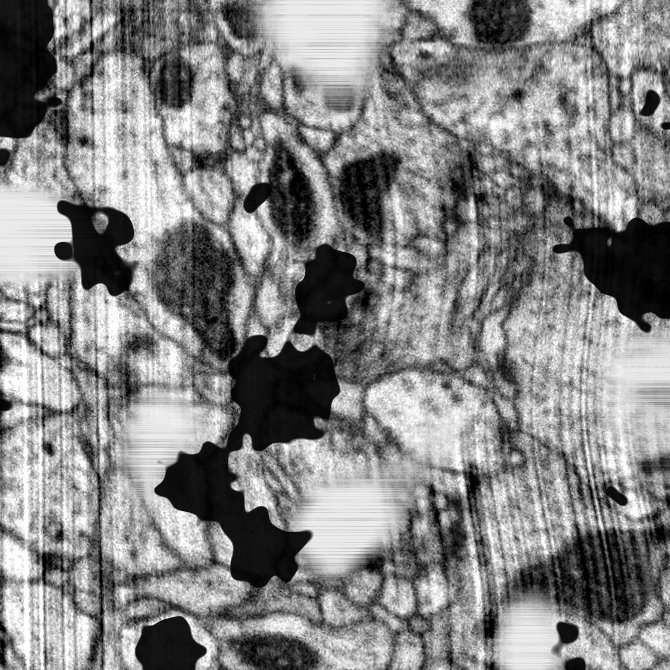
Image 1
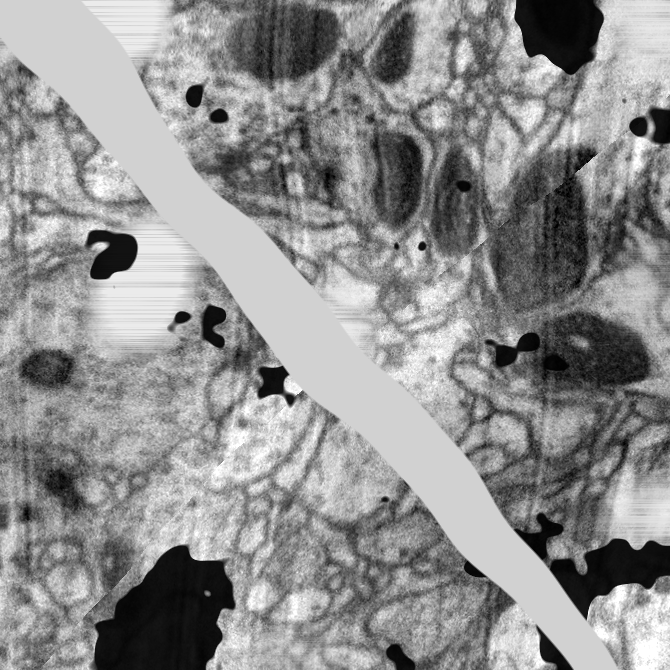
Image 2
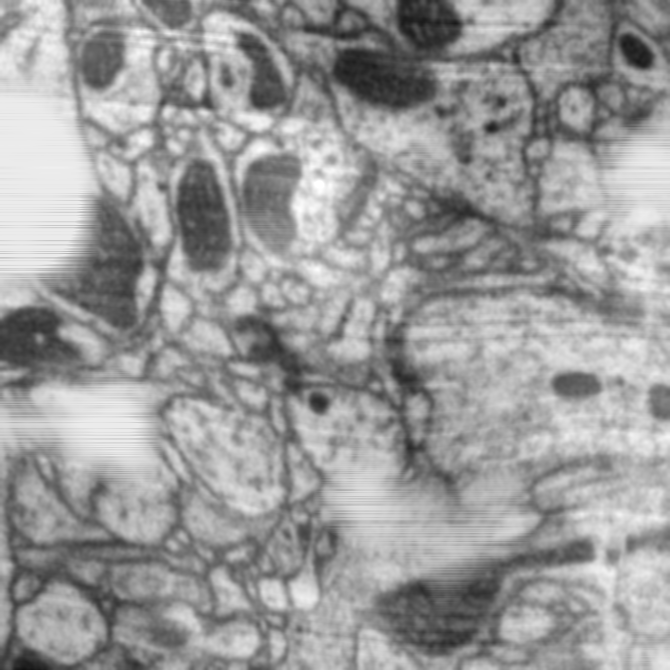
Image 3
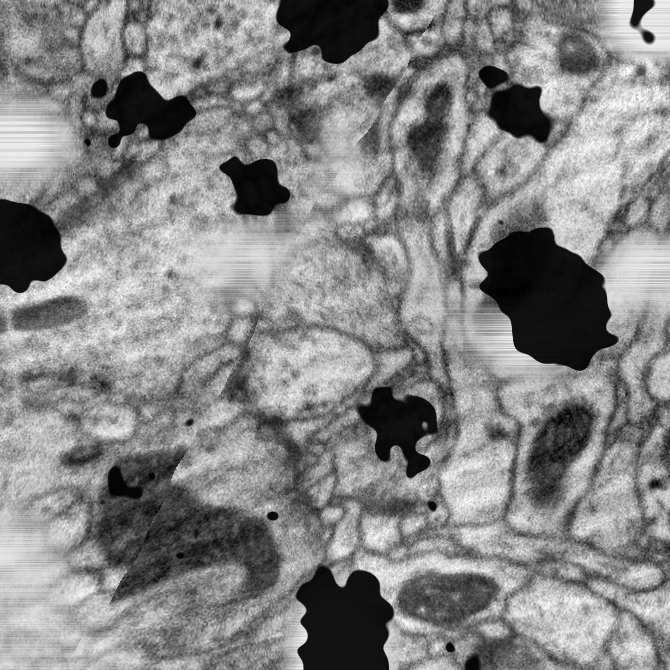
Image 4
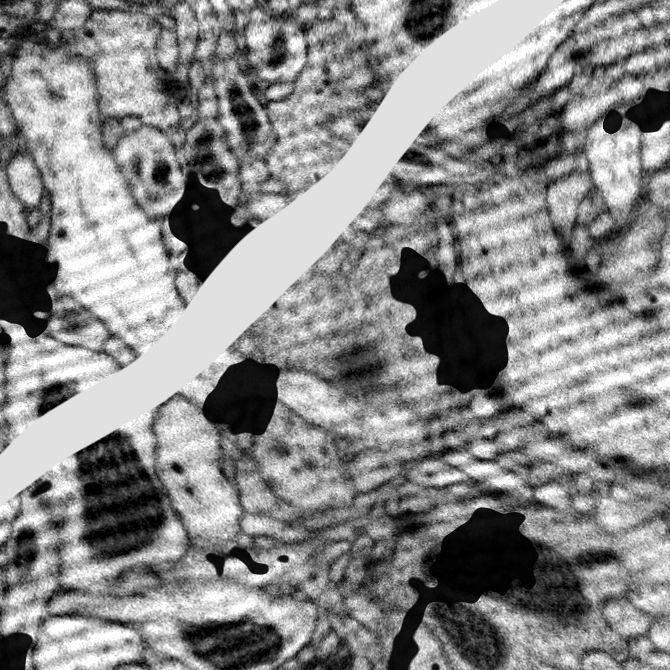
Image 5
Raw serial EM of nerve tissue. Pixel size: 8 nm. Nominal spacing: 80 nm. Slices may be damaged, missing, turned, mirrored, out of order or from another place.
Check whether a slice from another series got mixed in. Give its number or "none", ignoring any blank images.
none

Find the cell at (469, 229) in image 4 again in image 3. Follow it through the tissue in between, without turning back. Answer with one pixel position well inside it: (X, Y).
(148, 197)

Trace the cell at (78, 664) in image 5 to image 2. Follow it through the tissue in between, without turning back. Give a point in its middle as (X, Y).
(525, 638)

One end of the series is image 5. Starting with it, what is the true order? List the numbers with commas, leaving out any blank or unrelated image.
5, 4, 1, 3, 2

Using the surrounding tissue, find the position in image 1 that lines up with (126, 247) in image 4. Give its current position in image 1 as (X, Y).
(614, 336)

